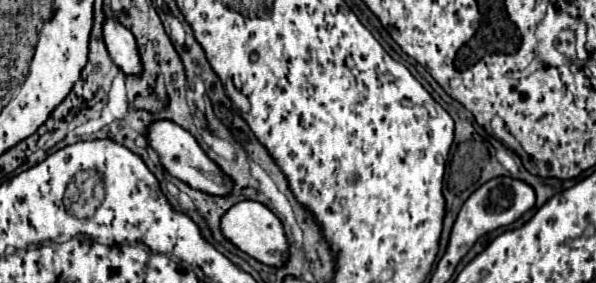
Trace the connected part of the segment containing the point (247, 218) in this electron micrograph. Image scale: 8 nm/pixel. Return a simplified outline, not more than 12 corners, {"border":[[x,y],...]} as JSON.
{"border":[[256,200],[228,208],[220,230],[262,264],[286,262],[276,214]]}

